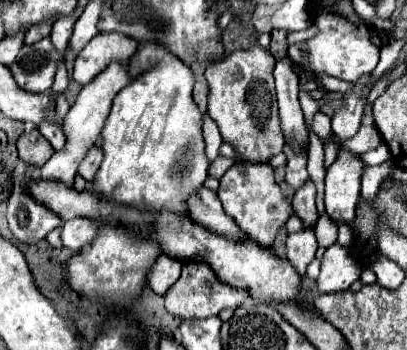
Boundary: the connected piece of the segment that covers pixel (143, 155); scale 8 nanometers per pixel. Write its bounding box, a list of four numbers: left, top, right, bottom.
[89,40,209,214]

